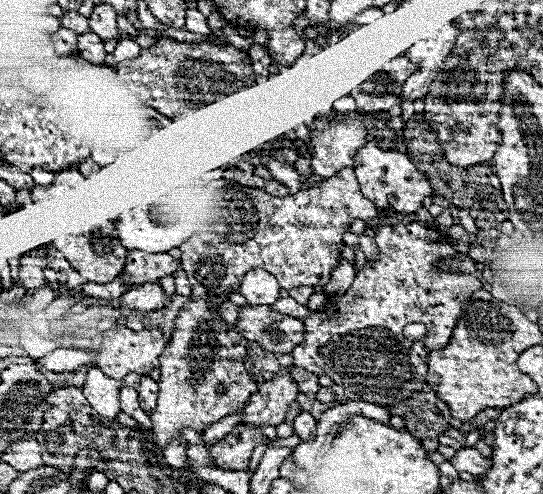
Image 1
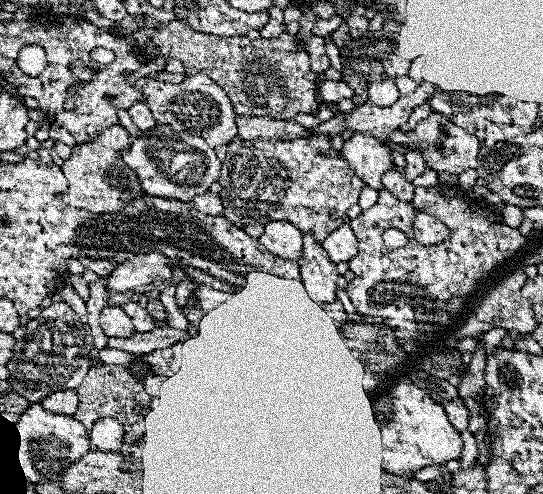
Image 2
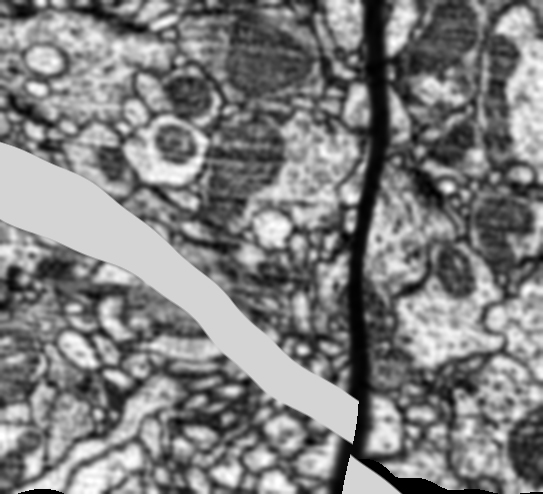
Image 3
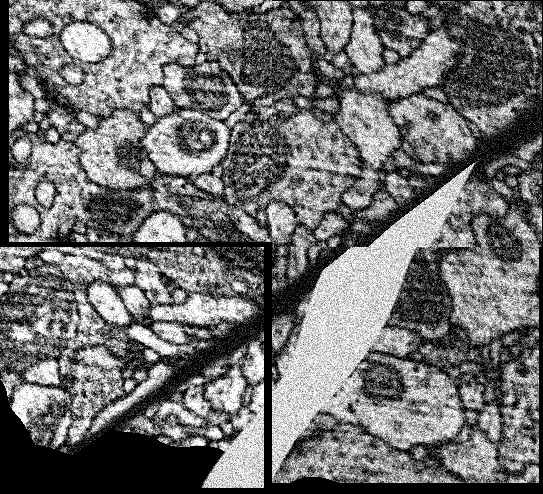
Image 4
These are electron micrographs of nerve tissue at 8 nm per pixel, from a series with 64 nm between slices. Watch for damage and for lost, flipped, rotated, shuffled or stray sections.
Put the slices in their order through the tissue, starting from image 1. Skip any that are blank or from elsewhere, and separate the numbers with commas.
1, 3, 4, 2

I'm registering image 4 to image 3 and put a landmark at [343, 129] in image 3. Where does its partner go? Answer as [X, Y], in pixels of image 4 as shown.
[342, 133]

